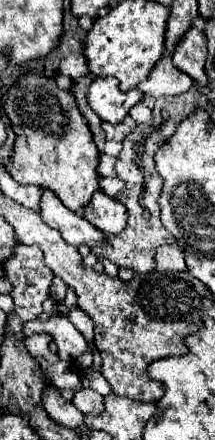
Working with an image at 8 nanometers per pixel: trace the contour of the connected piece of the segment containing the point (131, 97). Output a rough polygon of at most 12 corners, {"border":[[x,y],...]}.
{"border":[[98,77],[88,105],[102,121],[120,123],[142,99],[140,89],[122,93],[112,77]]}

